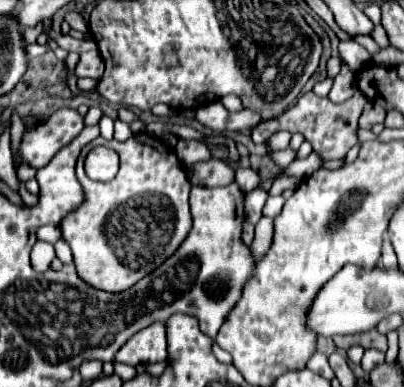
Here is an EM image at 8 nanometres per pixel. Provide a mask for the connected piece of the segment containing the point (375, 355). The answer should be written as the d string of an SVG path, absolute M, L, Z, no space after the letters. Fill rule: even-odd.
M365 350L365 356L363 356L363 362L361 362L361 366L363 366L363 370L371 370L371 368L375 368L377 364L383 364L385 362L385 352L379 352L379 350Z

